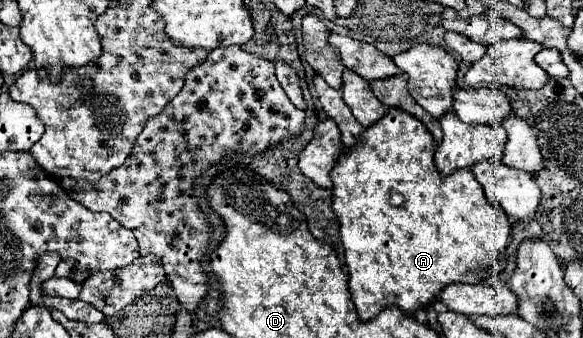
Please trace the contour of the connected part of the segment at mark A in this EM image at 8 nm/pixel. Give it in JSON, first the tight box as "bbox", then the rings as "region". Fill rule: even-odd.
{"bbox":[330,109,510,321],"region":[[[388,109],[380,121],[364,129],[358,143],[342,153],[330,171],[332,211],[340,223],[350,295],[364,321],[388,305],[398,305],[412,315],[448,283],[476,283],[478,271],[504,257],[510,237],[508,215],[486,199],[470,169],[458,169],[444,177],[434,165],[434,147],[434,137],[422,121],[402,109]]]}

